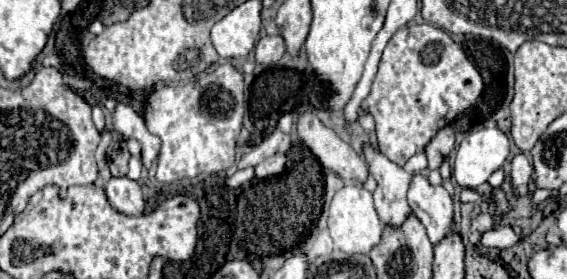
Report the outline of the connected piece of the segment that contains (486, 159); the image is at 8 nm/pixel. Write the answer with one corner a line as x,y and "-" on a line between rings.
498,128
470,132
460,142
454,156
454,180
462,188
476,190
506,162
508,152
510,142

